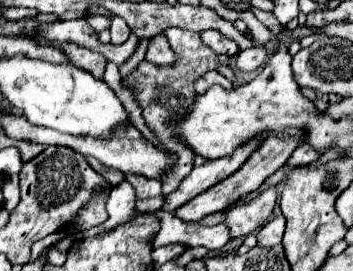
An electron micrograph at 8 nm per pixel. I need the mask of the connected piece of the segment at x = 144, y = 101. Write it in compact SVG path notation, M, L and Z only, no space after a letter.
M170 27L164 31L164 34L172 50L176 53L176 63L172 67L168 67L168 65L154 65L148 59L144 59L134 69L134 73L130 73L128 77L122 79L122 87L132 89L132 97L142 107L142 117L144 117L146 125L152 129L152 133L156 135L156 139L162 141L170 151L174 151L180 157L178 165L173 167L168 175L164 175L163 197L177 189L182 179L188 175L188 171L194 165L194 157L196 157L194 151L184 141L178 141L178 137L174 137L174 123L178 119L182 119L188 113L188 109L194 105L194 99L196 99L194 81L200 79L204 73L218 69L220 65L230 65L230 57L222 57L222 55L216 55L214 51L208 51L206 45L202 45L202 41L198 41L196 31Z

